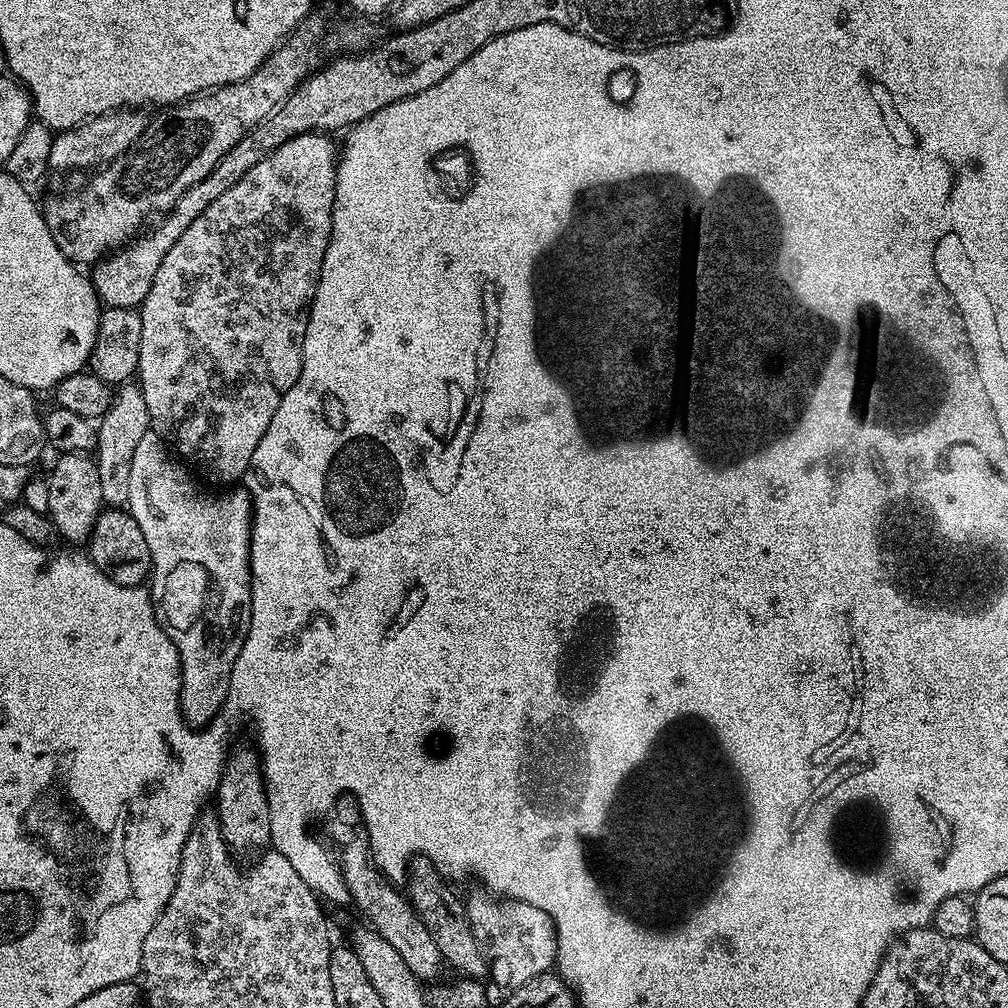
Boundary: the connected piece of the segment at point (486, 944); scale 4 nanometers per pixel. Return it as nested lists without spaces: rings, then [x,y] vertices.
[[[479,891],[467,897],[466,907],[474,938],[484,949],[493,982],[503,990],[515,990],[549,971],[556,963],[556,928],[551,918],[538,906],[493,898],[487,891]]]

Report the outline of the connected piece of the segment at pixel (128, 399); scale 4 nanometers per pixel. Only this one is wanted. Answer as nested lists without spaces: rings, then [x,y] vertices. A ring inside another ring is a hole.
[[[125,383],[113,395],[112,405],[99,419],[97,425],[94,459],[98,470],[99,486],[107,507],[127,505],[132,457],[140,439],[148,429],[150,429],[150,422],[149,412],[146,410],[146,398],[142,398],[139,387],[135,383]]]

